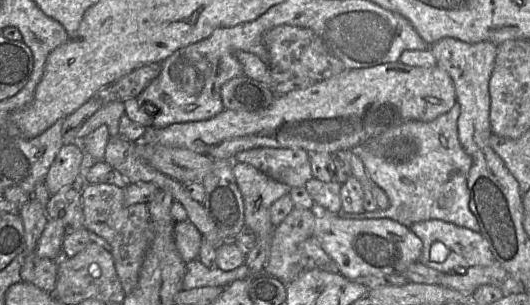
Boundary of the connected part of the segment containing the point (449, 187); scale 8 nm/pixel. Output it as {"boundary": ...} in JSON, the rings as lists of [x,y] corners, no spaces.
{"boundary":[[[456,102],[451,110],[433,121],[406,121],[352,148],[351,151],[360,157],[364,163],[372,181],[387,194],[389,206],[384,210],[377,209],[360,214],[340,211],[338,215],[344,219],[358,220],[387,218],[409,228],[420,221],[438,219],[479,232],[478,220],[469,208],[470,192],[467,178],[472,165],[472,158],[465,152],[458,138],[457,121],[460,109],[460,105]]]}

